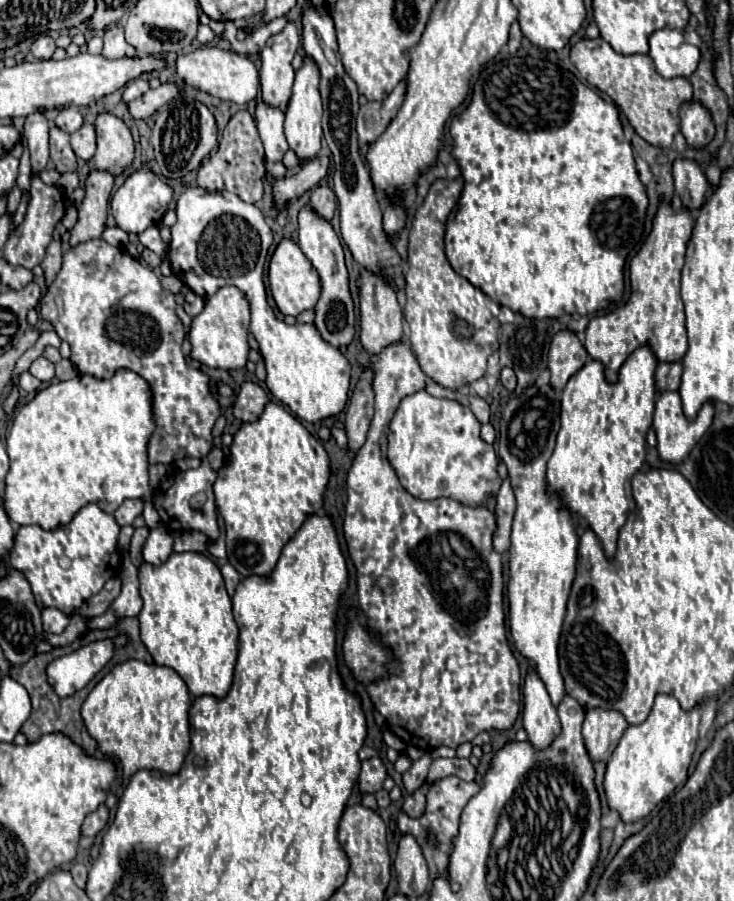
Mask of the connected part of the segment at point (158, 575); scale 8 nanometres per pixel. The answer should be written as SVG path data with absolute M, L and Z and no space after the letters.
M172 552L160 566L142 562L138 580L144 600L138 614L140 634L154 662L174 668L188 684L192 696L212 694L224 698L230 690L238 656L238 626L214 560L200 552Z

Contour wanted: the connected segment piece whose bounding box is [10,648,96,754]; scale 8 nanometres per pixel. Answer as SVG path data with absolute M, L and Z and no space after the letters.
M56 648L56 650L48 652L48 654L38 654L38 656L30 658L30 660L28 660L26 664L22 664L22 666L12 666L12 668L10 668L10 676L12 676L14 680L18 680L18 682L28 690L28 694L30 694L30 698L32 698L32 714L30 714L30 718L24 722L22 732L26 734L28 742L38 740L38 738L40 738L42 734L46 734L46 732L66 732L66 736L70 736L76 744L82 744L82 748L86 748L86 752L94 754L94 752L96 752L96 740L88 734L88 730L84 728L84 720L82 720L82 716L80 716L80 706L82 706L82 702L84 702L84 698L88 696L88 692L90 692L92 686L88 686L88 688L84 688L84 690L80 690L80 692L68 696L68 698L60 698L60 696L52 690L52 686L48 684L48 680L46 680L46 666L48 666L54 658L58 658L58 656L60 656L60 654L58 654L58 648Z

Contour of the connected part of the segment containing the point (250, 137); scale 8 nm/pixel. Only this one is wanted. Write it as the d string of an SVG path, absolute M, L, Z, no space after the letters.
M238 110L226 124L218 150L202 160L198 168L198 186L218 192L228 190L238 194L242 200L254 204L262 198L264 176L266 176L264 148L254 124L254 116L248 110Z

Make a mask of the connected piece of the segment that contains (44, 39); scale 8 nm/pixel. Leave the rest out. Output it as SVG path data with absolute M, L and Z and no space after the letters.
M42 34L38 36L32 46L30 46L30 52L34 54L34 58L40 58L40 60L50 60L52 54L56 50L56 44L54 44L54 38L48 36L48 34Z

